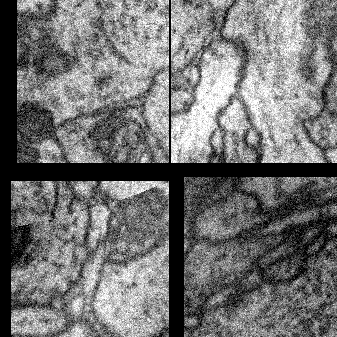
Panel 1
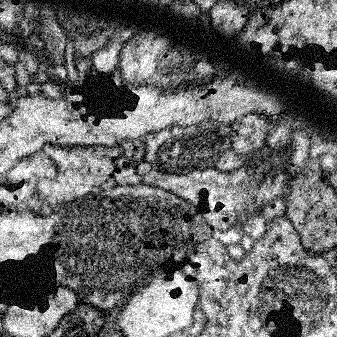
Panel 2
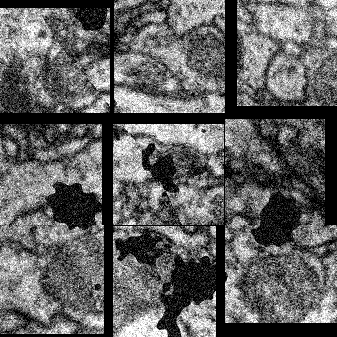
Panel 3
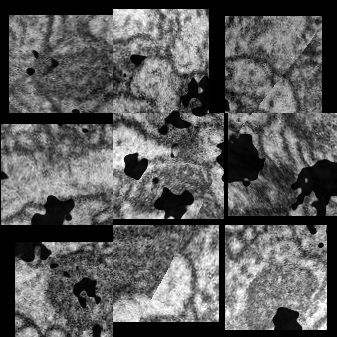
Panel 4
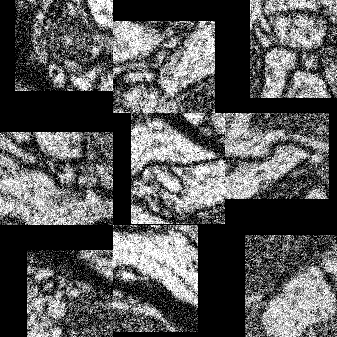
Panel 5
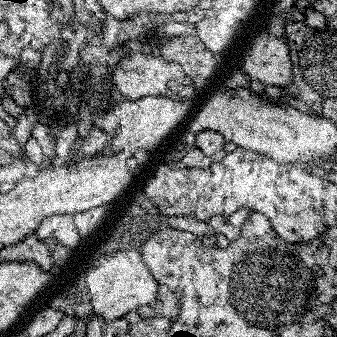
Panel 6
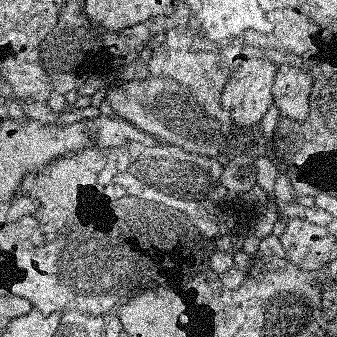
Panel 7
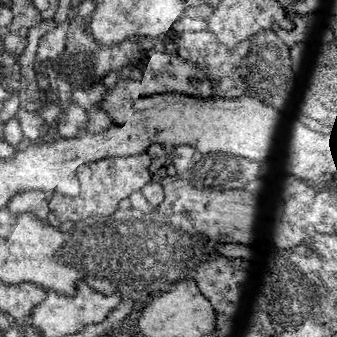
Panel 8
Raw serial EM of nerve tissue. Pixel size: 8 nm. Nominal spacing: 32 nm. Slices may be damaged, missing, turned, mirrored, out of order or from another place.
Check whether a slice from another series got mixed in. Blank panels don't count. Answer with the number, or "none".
1

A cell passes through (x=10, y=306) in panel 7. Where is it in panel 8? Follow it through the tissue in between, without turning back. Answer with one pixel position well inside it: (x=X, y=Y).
(x=19, y=301)

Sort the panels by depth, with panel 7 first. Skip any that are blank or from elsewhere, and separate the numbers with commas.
7, 4, 2, 3, 5, 6, 8

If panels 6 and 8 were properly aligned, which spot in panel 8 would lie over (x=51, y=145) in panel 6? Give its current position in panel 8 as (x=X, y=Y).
(x=32, y=126)

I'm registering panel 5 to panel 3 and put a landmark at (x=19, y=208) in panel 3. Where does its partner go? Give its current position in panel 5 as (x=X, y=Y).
(x=148, y=160)

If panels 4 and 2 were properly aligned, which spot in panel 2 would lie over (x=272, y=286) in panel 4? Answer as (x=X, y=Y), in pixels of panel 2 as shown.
(x=283, y=291)

